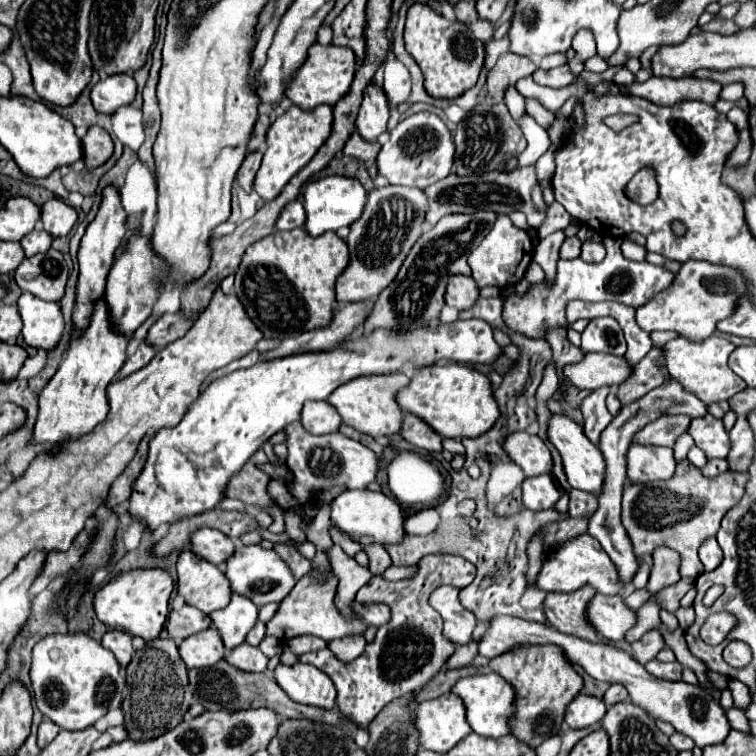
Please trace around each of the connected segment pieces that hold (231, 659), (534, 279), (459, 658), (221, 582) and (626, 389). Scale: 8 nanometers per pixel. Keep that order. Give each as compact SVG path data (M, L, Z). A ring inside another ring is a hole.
M242 644L228 654L228 664L244 670L244 672L264 672L268 666L268 656L260 652L260 648Z
M532 261L528 268L527 273L525 274L525 278L531 283L540 283L544 280L545 274L542 268Z
M472 640L470 644L464 644L464 646L458 646L456 652L450 656L448 660L448 668L462 668L462 666L468 666L474 662L476 658L476 640Z
M182 550L180 558L176 562L176 568L178 568L178 594L186 600L186 604L196 606L204 614L220 610L228 604L228 600L232 596L228 578L216 566L212 566L208 560L196 556L192 550Z
M654 346L652 352L648 352L648 356L644 356L644 360L640 360L632 368L632 374L628 376L628 380L624 380L624 384L618 386L616 398L622 404L632 404L632 400L638 400L652 388L658 388L660 384L664 384L668 380L668 372L660 362L662 362L660 348Z

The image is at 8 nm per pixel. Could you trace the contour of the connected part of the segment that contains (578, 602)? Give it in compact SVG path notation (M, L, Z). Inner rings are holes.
M592 586L578 588L570 594L548 594L544 600L544 614L552 628L564 634L580 636L586 640L598 640L596 630L586 620L586 606L594 598Z

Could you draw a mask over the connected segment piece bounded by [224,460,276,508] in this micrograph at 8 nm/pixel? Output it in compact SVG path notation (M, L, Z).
M248 460L244 468L228 482L224 496L236 498L236 500L242 500L244 504L252 504L260 508L276 506L276 500L268 494L268 482L270 482L270 476Z

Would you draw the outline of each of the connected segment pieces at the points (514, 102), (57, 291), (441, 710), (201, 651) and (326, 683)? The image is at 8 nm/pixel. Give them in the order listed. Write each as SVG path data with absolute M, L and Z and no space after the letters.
M512 86L512 88L508 88L504 102L506 102L506 106L508 106L508 110L510 110L512 118L514 118L516 122L520 122L520 118L526 114L526 100L516 92L516 88L514 88L514 86Z
M50 248L48 252L36 254L32 258L26 258L20 262L20 266L14 272L14 280L20 286L22 292L30 292L36 298L48 300L48 302L60 302L60 298L64 296L64 288L66 288L66 280L68 280L68 266L64 262L62 252Z
M452 692L418 704L412 710L412 720L420 734L420 746L440 754L448 752L472 732L466 722L464 704Z
M214 626L206 632L188 636L180 646L180 656L188 668L204 668L212 666L224 658L224 644Z
M278 664L274 680L298 704L310 704L326 710L336 706L336 688L332 680L312 664Z

